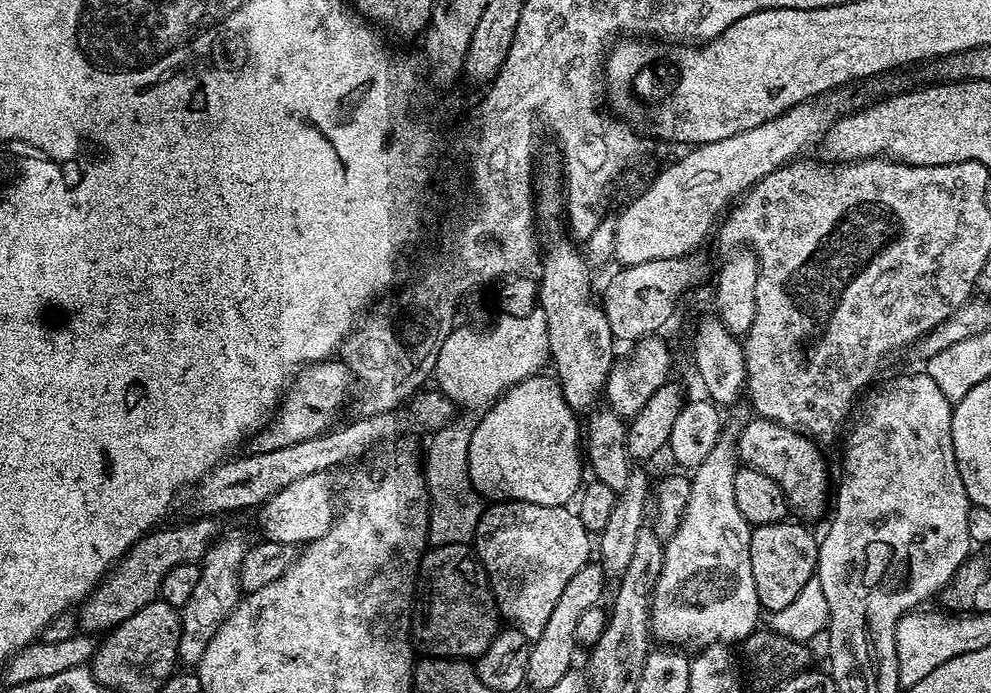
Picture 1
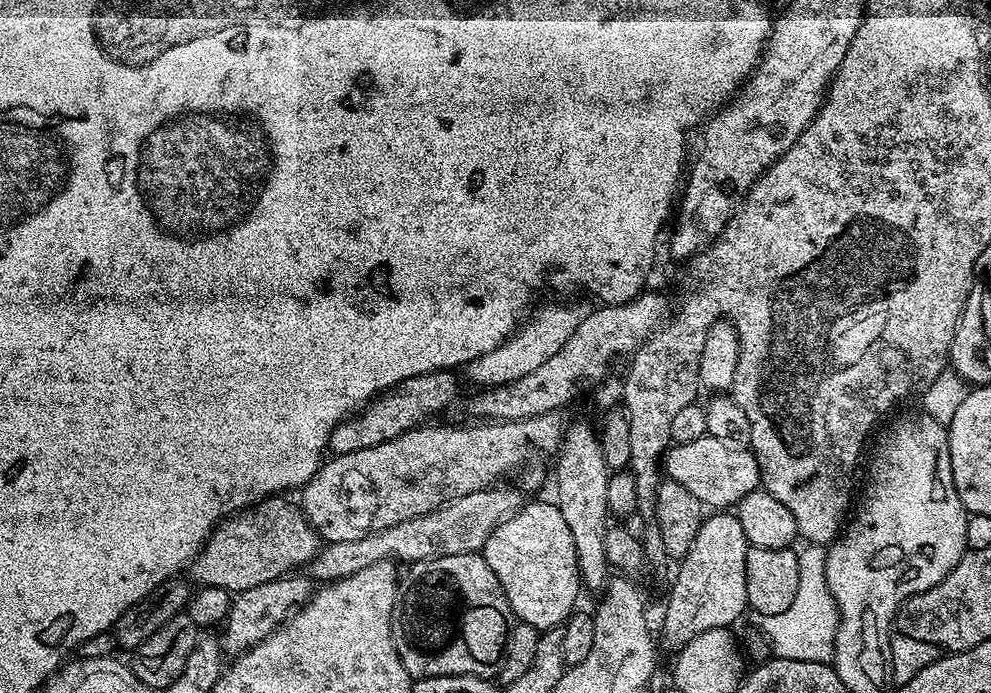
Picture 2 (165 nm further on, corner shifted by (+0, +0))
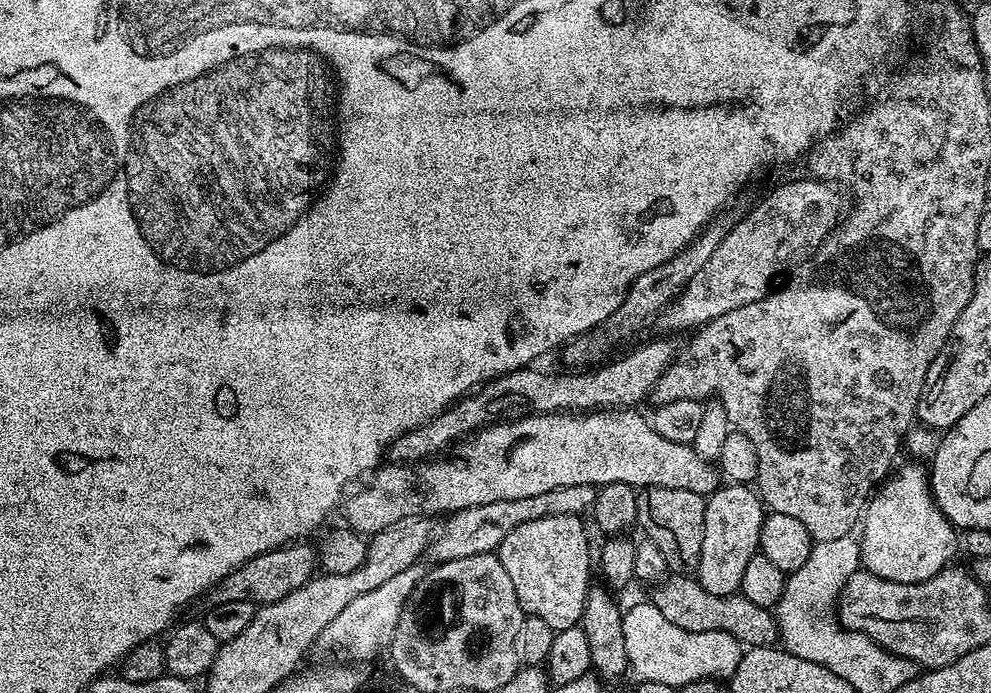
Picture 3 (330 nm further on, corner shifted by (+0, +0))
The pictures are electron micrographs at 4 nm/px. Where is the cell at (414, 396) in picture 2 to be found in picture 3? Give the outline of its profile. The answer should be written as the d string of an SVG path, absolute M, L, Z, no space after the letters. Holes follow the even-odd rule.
M652 340L594 372L572 370L569 376L547 376L539 372L536 366L529 366L495 376L493 380L485 380L468 395L449 403L434 418L423 421L412 430L406 430L406 434L388 445L387 459L394 464L415 465L419 461L439 457L443 448L471 437L473 432L493 422L503 422L509 418L542 416L546 412L583 414L597 410L635 409L640 406L636 404L651 397L653 386L658 378L662 378L677 351L677 345L672 345L668 340Z

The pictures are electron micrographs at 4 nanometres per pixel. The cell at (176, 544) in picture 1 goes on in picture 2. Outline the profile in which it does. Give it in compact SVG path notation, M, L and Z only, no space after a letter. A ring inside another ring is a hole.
M287 495L268 496L259 500L256 505L243 509L235 516L229 516L216 525L202 550L190 565L190 580L193 585L209 588L218 586L233 594L262 586L262 582L274 582L282 577L303 569L309 560L316 557L322 547L320 534L315 526L304 517L304 510L299 503L288 501Z

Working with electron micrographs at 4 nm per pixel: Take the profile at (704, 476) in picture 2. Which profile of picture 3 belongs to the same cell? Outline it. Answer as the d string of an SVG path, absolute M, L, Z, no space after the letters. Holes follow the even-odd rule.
M597 410L595 412L585 412L583 414L573 414L571 412L546 412L542 416L521 416L519 418L509 418L503 422L493 422L486 428L480 429L478 432L473 432L471 437L465 439L459 445L460 457L457 460L444 460L445 458L429 458L419 461L415 466L410 464L394 464L391 462L385 463L383 466L376 469L374 475L367 481L361 492L356 492L347 501L348 509L345 510L344 516L349 525L355 531L361 534L371 534L386 530L386 526L394 526L394 522L402 522L402 518L410 518L411 516L427 516L436 518L439 512L443 514L451 514L469 508L470 506L482 506L486 502L506 502L514 498L534 498L534 494L546 494L546 490L554 490L558 486L582 486L590 484L593 486L603 486L605 484L628 484L637 490L645 488L657 488L658 486L666 486L674 490L694 490L694 494L705 498L712 495L717 488L722 484L722 473L713 461L702 458L702 454L698 454L691 443L683 444L682 442L674 442L668 438L658 434L658 430L652 427L649 417L646 415L639 416L639 411L636 410Z

